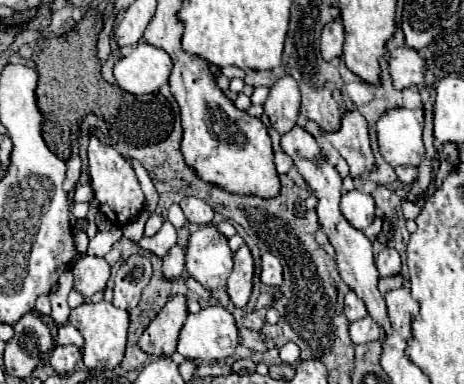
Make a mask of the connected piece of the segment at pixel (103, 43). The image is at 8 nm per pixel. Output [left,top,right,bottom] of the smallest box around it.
[97,18,113,62]

